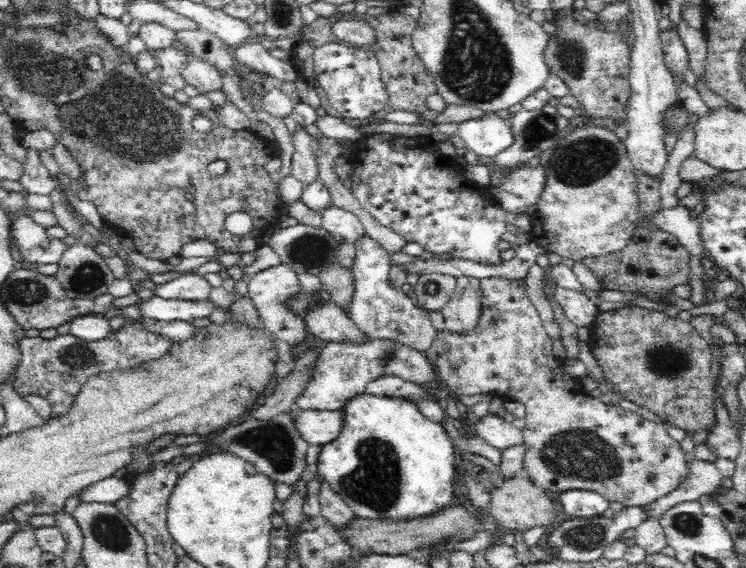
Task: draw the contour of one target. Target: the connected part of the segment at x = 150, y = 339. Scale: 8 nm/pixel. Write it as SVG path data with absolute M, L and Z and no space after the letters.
M140 319L132 324L124 323L99 341L85 341L67 333L46 339L39 336L22 337L19 340L20 360L15 368L15 391L20 395L38 394L48 400L51 416L56 418L68 412L72 400L88 382L92 374L112 370L130 370L141 363L150 362L168 354L173 342L154 332L148 331Z

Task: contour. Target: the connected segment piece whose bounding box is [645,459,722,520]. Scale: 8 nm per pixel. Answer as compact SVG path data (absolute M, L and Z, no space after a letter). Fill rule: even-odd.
M695 459L688 464L690 469L689 478L673 492L652 502L645 507L647 518L660 518L666 510L674 508L684 502L694 502L699 500L700 496L714 492L718 486L721 486L722 477L715 463L707 463Z

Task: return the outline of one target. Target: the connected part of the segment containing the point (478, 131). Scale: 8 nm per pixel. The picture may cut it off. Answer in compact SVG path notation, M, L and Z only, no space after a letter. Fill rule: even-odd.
M486 113L482 118L460 123L459 136L466 143L466 149L490 158L508 149L514 143L514 134L504 118L502 113Z

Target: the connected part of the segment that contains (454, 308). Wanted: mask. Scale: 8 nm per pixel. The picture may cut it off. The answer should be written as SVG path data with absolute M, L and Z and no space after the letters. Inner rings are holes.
M472 276L457 279L450 300L441 308L448 331L463 335L475 328L481 311L481 283Z

